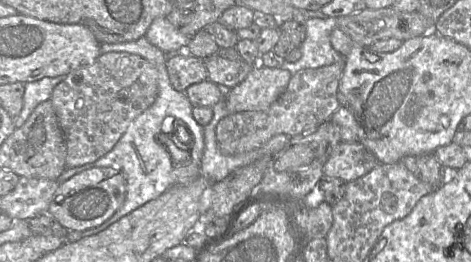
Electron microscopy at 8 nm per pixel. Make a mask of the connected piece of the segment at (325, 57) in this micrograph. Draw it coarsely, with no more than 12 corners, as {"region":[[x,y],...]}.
{"region":[[337,18],[303,20],[301,58],[281,61],[293,75],[342,59],[330,40]]}

